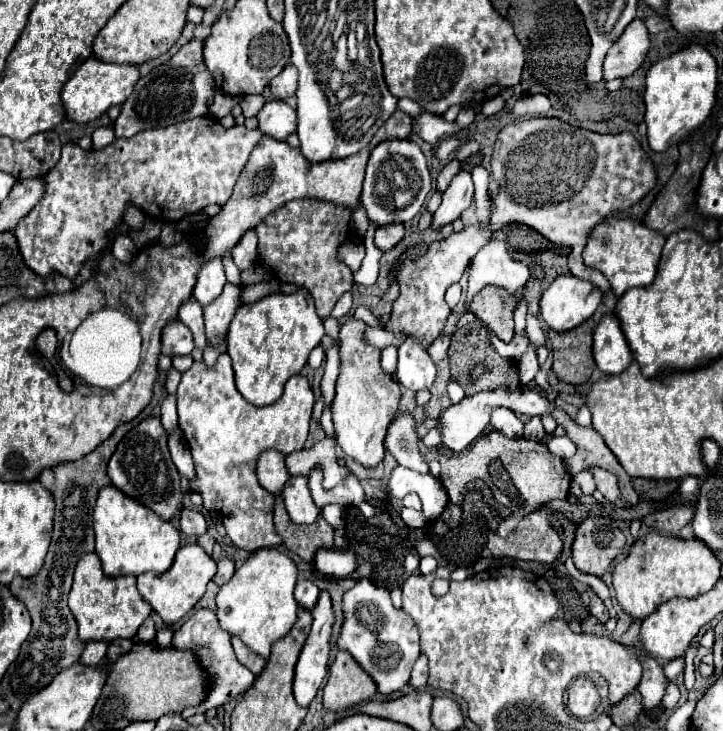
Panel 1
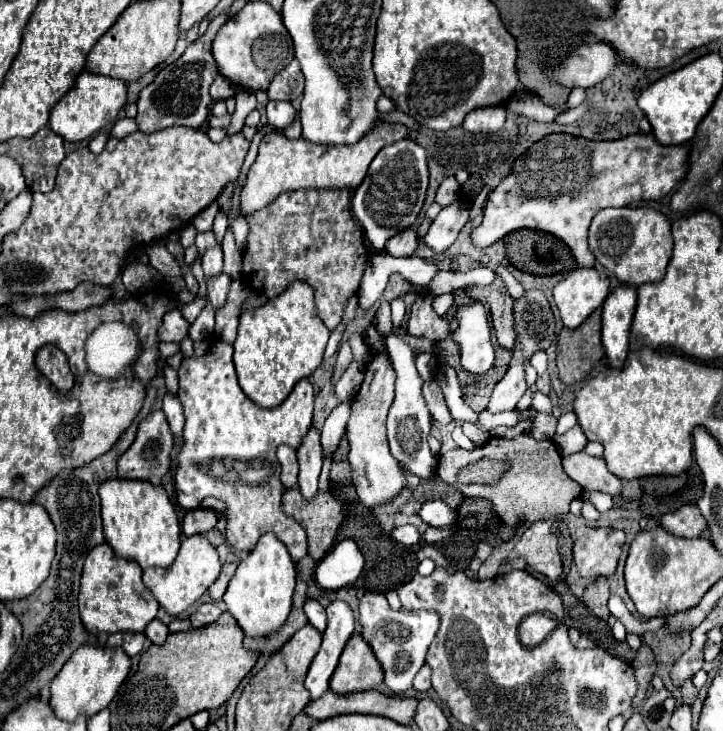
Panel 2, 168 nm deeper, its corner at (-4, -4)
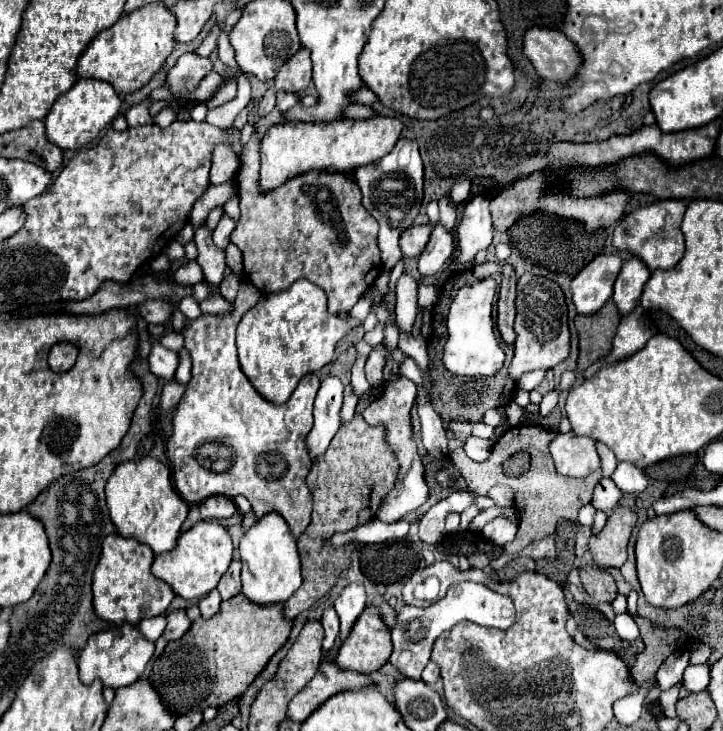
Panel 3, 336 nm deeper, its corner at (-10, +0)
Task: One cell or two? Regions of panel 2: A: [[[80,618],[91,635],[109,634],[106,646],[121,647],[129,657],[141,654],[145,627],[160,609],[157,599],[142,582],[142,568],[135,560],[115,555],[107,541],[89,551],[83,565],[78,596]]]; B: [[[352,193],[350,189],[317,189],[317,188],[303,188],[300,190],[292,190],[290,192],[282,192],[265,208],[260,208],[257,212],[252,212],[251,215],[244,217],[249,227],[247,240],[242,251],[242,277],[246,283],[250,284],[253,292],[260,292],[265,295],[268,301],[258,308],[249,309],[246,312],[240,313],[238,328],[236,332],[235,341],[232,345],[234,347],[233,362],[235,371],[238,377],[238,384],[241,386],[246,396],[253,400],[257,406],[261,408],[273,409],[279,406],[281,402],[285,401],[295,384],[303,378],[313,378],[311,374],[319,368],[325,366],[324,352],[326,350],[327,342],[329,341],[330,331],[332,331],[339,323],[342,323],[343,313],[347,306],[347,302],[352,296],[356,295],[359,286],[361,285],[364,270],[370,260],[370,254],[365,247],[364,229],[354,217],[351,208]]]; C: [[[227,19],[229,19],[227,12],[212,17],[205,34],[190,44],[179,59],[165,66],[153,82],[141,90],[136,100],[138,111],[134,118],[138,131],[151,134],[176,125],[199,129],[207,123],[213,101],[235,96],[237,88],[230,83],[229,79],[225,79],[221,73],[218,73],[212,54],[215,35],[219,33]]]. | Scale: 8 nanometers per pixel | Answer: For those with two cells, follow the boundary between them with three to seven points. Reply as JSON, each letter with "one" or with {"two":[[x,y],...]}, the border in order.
{"A":{"two":[[143,632],[118,631],[109,635]]},"B":{"two":[[268,299],[278,295],[296,280],[305,281],[312,288],[318,316],[330,330]]},"C":{"two":[[218,73],[208,89],[208,94],[214,100]]}}

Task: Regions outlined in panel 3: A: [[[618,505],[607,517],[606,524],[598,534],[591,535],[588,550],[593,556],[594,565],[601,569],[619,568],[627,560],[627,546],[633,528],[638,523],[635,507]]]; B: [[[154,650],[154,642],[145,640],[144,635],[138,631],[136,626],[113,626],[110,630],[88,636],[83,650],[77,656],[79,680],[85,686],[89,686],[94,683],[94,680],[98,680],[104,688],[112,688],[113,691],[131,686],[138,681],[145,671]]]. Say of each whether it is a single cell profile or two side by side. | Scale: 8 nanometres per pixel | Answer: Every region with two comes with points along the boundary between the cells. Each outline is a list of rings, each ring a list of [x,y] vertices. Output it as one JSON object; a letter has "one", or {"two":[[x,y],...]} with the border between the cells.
{"A":"one","B":"one"}

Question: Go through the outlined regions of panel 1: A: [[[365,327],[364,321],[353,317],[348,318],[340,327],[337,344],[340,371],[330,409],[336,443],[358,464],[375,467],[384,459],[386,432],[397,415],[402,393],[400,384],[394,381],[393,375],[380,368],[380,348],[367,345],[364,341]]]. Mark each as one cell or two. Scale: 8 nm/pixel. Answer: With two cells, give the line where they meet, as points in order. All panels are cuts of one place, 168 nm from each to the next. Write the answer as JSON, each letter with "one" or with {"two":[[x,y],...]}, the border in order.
{"A":"one"}

